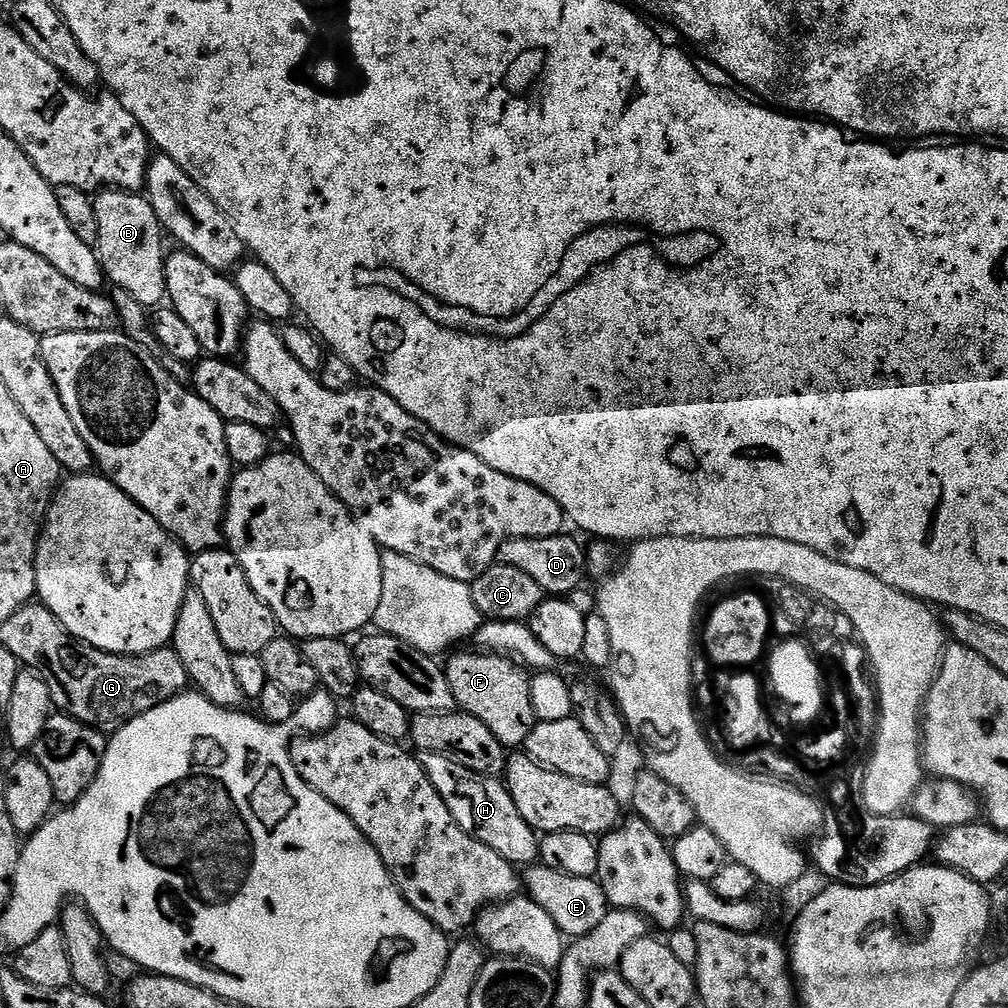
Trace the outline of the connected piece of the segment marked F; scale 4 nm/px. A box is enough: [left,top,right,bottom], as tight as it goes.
[443,650,538,749]

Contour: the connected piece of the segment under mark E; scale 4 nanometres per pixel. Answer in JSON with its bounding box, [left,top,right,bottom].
[522,862,610,938]

